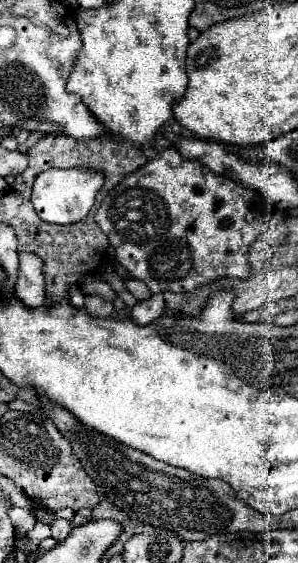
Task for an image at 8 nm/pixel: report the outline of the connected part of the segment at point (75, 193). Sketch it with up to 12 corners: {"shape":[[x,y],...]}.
{"shape":[[89,167],[37,176],[31,203],[47,223],[77,223],[103,173]]}

